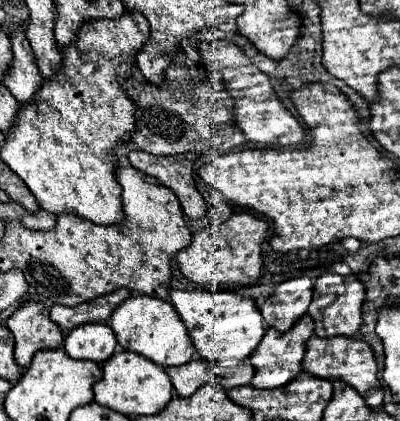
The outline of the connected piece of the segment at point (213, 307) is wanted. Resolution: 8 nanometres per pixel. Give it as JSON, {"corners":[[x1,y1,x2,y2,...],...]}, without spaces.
{"corners":[[171,290,169,298,185,322,197,352,221,366,233,366,251,356,265,334,263,316,253,298,225,290]]}

